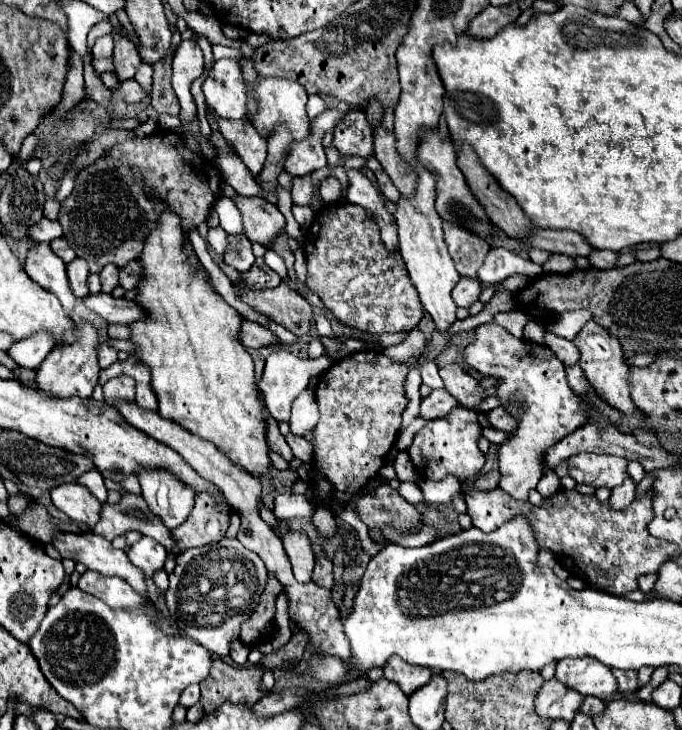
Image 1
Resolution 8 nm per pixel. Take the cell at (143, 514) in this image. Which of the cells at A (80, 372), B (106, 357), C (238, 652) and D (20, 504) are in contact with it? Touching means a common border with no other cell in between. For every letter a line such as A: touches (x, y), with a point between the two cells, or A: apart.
A: apart
B: apart
C: apart
D: apart

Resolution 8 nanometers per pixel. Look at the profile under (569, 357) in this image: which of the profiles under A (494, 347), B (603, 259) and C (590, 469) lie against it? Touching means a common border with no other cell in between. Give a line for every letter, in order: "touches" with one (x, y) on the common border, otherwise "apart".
A: touches (555, 353)
B: apart
C: apart

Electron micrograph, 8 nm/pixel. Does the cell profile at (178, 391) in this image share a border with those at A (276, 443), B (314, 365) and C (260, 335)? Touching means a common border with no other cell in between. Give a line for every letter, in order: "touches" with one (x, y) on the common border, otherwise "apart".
A: touches (265, 431)
B: touches (260, 393)
C: touches (240, 337)

